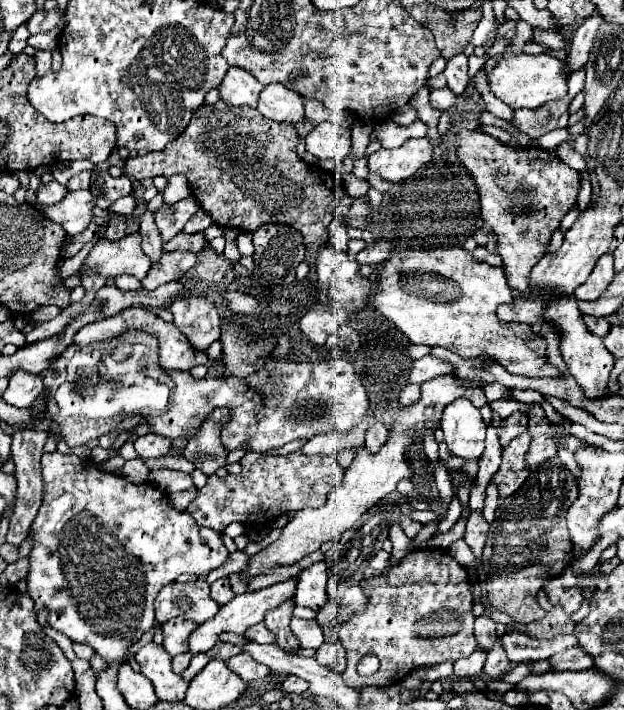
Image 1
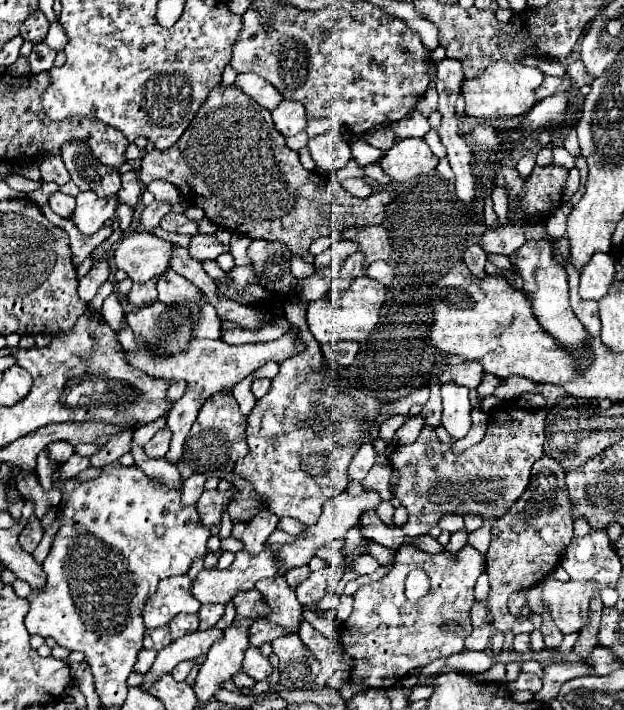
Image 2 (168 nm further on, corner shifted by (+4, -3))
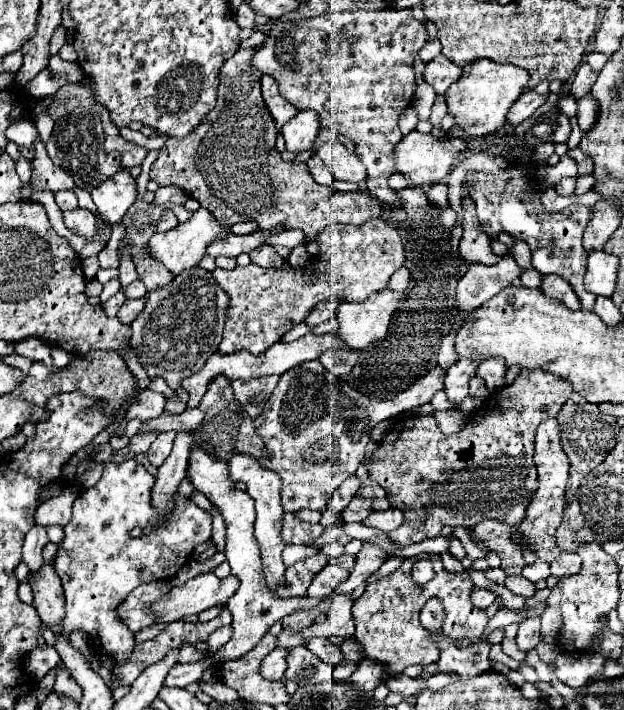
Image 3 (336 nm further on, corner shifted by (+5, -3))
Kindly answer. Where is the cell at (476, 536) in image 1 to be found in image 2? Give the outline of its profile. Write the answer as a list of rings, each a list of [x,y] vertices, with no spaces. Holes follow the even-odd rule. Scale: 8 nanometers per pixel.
[[[411,545],[399,547],[397,551],[405,551],[405,565],[395,565],[383,579],[359,587],[359,591],[353,595],[353,613],[341,629],[343,649],[355,661],[353,675],[359,679],[387,679],[365,681],[369,687],[381,689],[395,685],[413,669],[425,667],[439,657],[449,657],[463,651],[463,641],[473,631],[469,619],[469,609],[475,601],[473,585],[485,571],[485,557],[471,545],[465,545],[455,555],[429,555]],[[415,567],[427,571],[431,591],[419,601],[407,601],[403,583],[407,573]],[[403,611],[405,617],[399,617]]]

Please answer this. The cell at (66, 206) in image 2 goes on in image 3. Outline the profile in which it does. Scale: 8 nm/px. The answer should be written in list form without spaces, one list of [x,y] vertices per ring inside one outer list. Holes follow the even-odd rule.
[[[76,207],[72,211],[64,211],[64,223],[66,223],[66,227],[70,231],[86,237],[88,241],[94,239],[94,233],[96,233],[96,217],[88,209]]]

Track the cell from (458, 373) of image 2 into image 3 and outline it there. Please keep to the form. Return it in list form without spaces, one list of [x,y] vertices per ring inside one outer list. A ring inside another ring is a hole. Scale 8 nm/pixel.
[[[492,357],[492,359],[484,359],[480,363],[480,367],[476,369],[476,375],[480,379],[484,379],[486,383],[486,389],[492,393],[492,391],[498,391],[500,387],[504,387],[504,373],[506,373],[506,367],[504,367],[504,359],[498,359],[498,357]]]

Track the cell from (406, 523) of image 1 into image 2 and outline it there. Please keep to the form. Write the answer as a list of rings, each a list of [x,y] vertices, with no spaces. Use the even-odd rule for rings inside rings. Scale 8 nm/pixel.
[[[539,383],[535,393],[545,399],[543,407],[523,397],[501,403],[489,413],[491,417],[485,439],[463,453],[453,453],[451,445],[441,443],[435,427],[423,427],[415,443],[395,445],[391,449],[389,463],[399,475],[393,493],[409,513],[409,519],[403,525],[405,533],[421,535],[425,533],[425,527],[435,527],[441,515],[449,511],[457,515],[471,513],[481,515],[483,519],[497,519],[511,509],[511,505],[527,489],[533,463],[543,457],[545,419],[549,409],[553,409],[561,399],[569,397],[563,387],[549,383]]]

